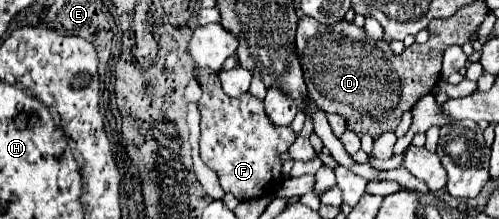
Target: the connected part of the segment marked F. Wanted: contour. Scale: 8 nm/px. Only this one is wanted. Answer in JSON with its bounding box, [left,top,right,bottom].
[194,67,296,201]

